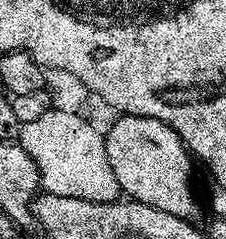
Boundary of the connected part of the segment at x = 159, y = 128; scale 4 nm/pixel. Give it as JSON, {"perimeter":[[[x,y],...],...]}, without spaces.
{"perimeter":[[[146,116],[116,117],[118,120],[104,133],[107,162],[115,170],[115,182],[126,197],[155,206],[155,210],[175,212],[179,218],[196,221],[201,204],[193,193],[193,164],[185,143],[170,124]]]}

